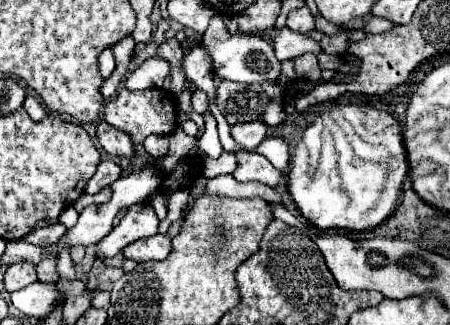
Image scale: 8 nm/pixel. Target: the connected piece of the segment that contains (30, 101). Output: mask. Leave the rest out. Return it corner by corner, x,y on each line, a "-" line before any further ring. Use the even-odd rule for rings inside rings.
28,96
26,100
24,100
24,110
28,112
28,116
32,118
32,120
42,120
44,116
46,116
46,110
44,110
44,106
34,98
34,96

